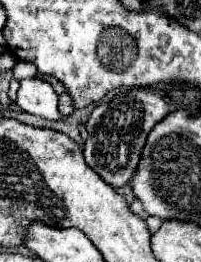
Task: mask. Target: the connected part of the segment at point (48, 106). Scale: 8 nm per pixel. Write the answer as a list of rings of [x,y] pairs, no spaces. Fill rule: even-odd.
[[[23,79],[19,93],[17,93],[17,105],[23,111],[41,115],[45,119],[59,119],[61,113],[57,109],[57,95],[51,87],[51,83],[43,79]]]

